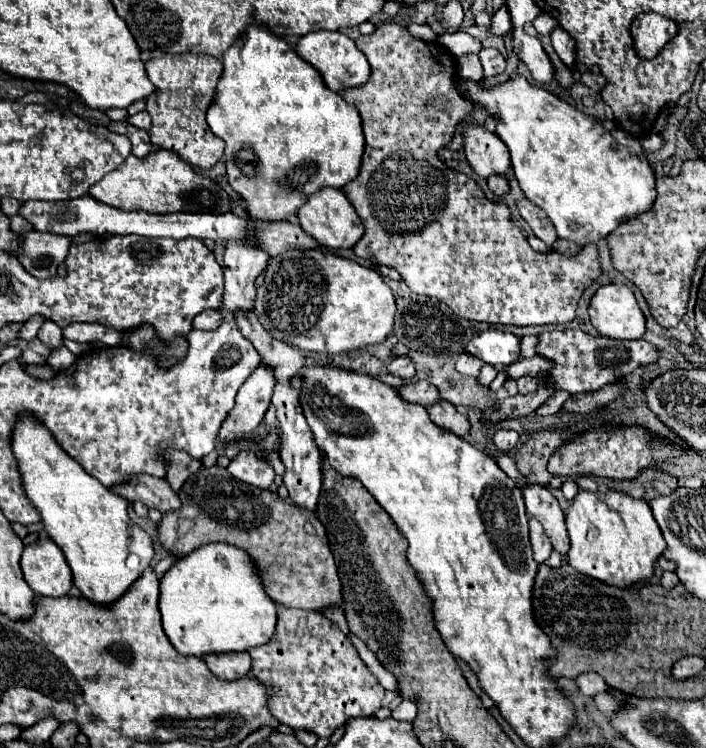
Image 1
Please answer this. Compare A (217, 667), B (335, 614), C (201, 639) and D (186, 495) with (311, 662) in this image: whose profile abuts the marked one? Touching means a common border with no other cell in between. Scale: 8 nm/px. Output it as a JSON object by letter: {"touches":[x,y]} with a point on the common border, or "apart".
{"A":{"touches":[250,660]},"B":{"touches":[335,623]},"C":{"touches":[273,632]},"D":{"touches":[300,608]}}

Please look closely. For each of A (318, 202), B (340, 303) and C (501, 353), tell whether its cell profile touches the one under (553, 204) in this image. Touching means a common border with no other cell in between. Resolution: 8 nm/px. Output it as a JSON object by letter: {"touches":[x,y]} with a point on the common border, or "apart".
{"A":"apart","B":"apart","C":"apart"}

